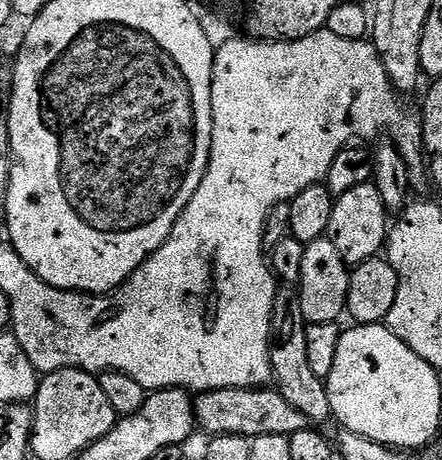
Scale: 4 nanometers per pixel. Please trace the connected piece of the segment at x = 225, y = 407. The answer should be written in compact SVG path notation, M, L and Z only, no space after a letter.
M274 387L257 389L210 389L194 398L195 423L211 437L221 435L241 435L260 437L261 435L281 435L292 437L297 431L308 428L309 422L297 407L292 407Z

